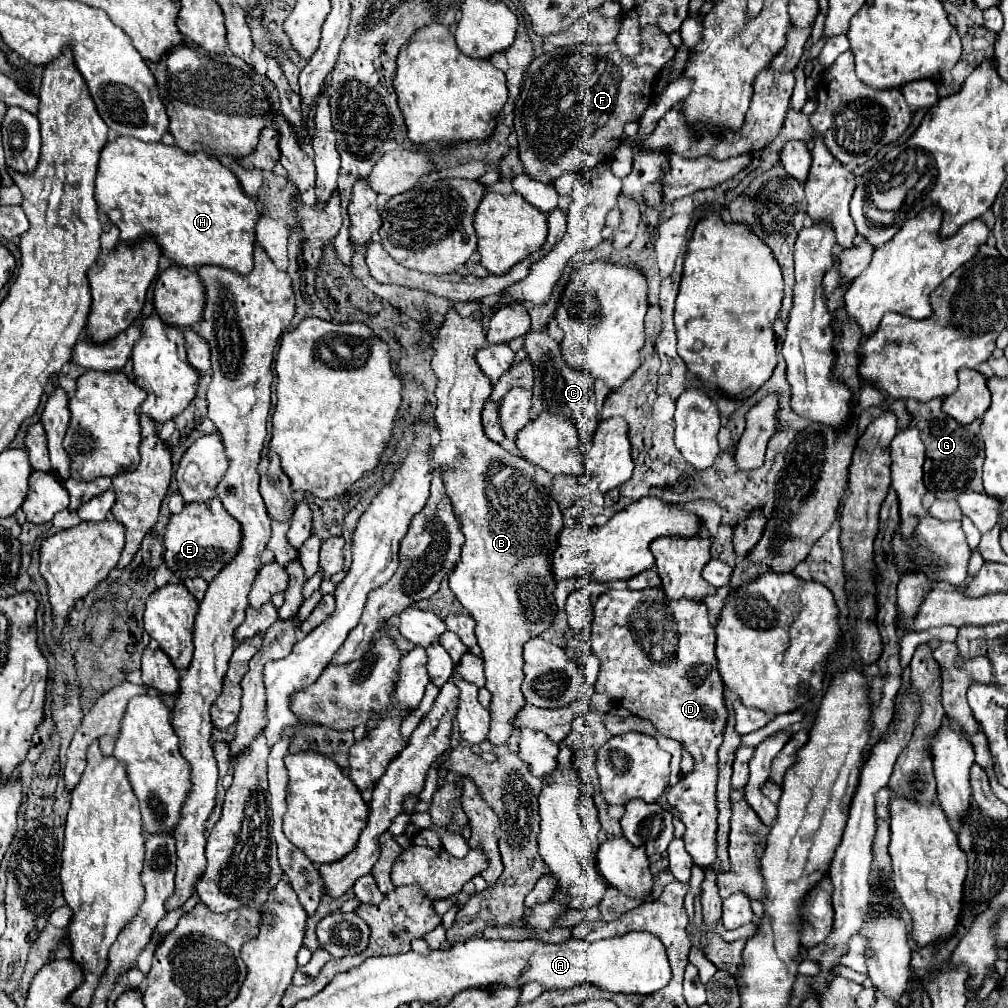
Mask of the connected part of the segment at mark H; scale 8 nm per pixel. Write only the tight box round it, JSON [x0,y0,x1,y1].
[96,137,260,275]

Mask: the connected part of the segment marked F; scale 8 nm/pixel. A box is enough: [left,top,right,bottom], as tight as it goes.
[514,25,676,185]

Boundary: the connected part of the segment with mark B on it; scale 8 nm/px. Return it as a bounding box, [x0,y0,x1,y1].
[432,307,562,745]

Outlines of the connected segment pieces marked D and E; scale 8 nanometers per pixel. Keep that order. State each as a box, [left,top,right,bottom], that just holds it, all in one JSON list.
[[566,587,728,863],[164,495,242,581]]

